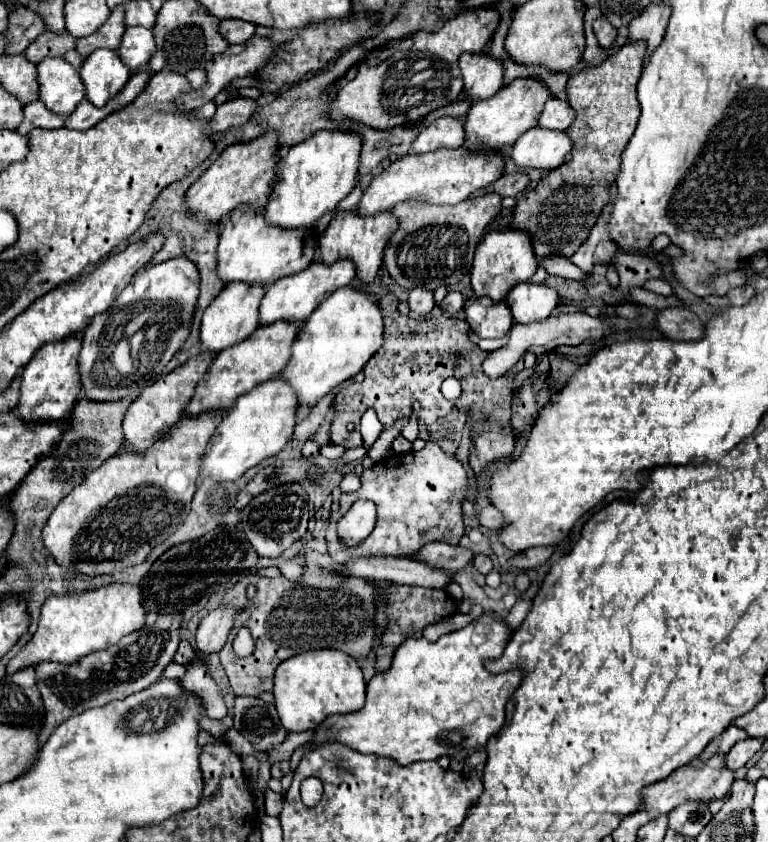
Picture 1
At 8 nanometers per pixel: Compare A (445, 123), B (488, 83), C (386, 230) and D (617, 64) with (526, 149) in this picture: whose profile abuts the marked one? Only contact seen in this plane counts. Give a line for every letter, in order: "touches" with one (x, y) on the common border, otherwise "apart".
A: apart
B: apart
C: apart
D: touches (570, 153)

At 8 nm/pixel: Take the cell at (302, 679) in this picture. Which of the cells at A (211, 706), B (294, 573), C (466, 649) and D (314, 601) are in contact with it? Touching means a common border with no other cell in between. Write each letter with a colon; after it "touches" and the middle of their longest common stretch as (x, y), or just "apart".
A: apart
B: apart
C: touches (347, 712)
D: touches (307, 651)

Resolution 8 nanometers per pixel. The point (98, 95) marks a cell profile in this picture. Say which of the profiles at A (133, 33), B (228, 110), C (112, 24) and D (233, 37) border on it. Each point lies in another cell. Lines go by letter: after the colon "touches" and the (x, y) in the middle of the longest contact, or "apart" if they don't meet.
A: touches (123, 61)
B: apart
C: touches (100, 48)
D: apart

